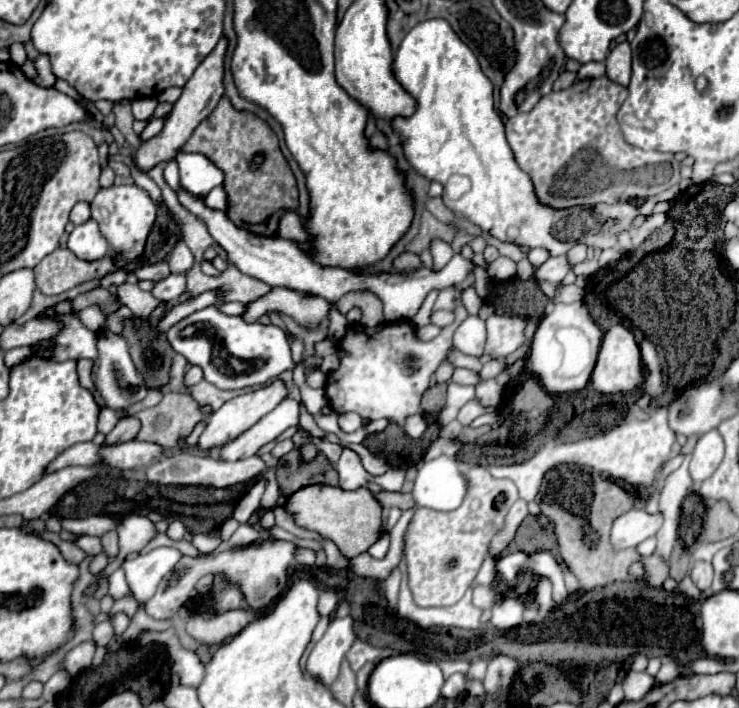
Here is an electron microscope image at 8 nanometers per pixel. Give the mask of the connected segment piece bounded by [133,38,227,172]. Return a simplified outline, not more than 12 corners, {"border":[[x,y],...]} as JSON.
{"border":[[221,38],[173,104],[163,130],[141,142],[133,164],[173,160],[223,96]]}

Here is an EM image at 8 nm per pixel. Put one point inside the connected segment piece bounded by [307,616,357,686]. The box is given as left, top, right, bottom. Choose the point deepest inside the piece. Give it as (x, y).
(324, 661)

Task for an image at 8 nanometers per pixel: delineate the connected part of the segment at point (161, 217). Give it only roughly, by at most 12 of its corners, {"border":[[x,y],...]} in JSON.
{"border":[[157,206],[141,258],[123,272],[165,262],[183,232],[167,206]]}

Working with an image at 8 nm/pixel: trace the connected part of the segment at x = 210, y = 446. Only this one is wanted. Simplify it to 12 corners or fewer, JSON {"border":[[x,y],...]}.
{"border":[[283,382],[225,402],[195,448],[209,452],[239,438],[287,396]]}

